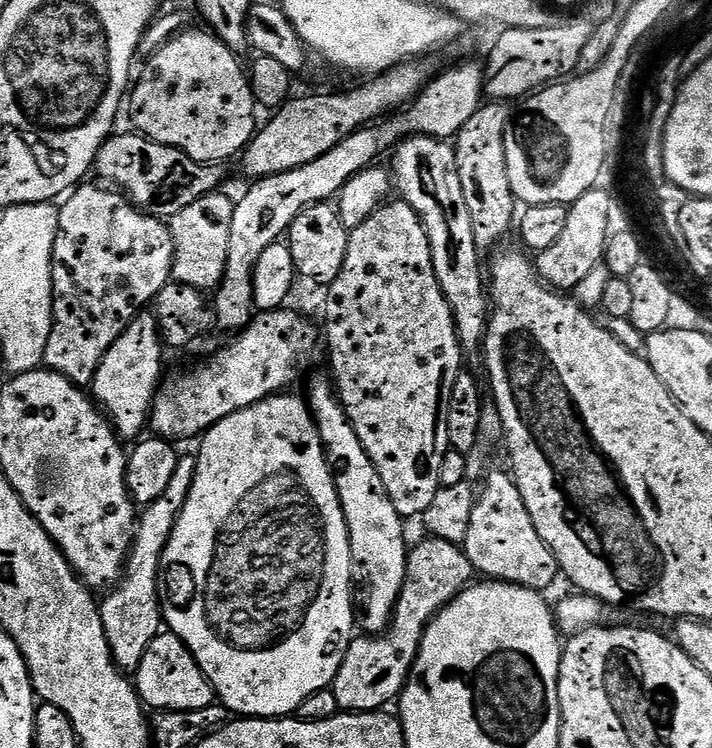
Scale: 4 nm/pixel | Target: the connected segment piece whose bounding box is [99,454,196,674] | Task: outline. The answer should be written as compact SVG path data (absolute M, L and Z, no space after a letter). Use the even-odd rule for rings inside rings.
M181 455L174 470L174 478L170 478L170 486L166 486L166 494L162 494L162 498L147 505L139 513L136 536L132 539L132 549L128 552L124 575L105 595L109 596L99 601L102 630L106 630L106 642L110 646L117 668L125 674L136 673L138 666L142 666L146 646L150 646L150 642L154 642L154 638L162 631L160 563L166 550L166 542L170 542L170 534L178 522L178 514L182 514L182 506L186 506L186 498L190 494L195 473L195 455Z

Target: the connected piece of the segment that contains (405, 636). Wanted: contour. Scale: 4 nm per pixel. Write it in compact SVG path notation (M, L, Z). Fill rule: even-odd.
M425 538L420 545L413 547L408 554L406 578L392 612L392 623L379 634L360 634L352 641L346 650L346 658L342 658L342 666L332 679L331 690L334 698L338 698L340 712L379 712L389 707L388 703L395 701L404 691L404 683L412 673L424 631L438 613L454 599L463 588L467 588L474 580L474 569L467 554L459 543Z

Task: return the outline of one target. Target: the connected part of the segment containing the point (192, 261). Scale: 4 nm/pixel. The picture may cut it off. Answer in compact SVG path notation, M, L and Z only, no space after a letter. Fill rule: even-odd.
M217 190L198 198L198 202L190 202L186 210L170 217L170 227L174 238L172 280L175 283L194 286L201 290L212 290L219 285L226 270L226 254L230 251L230 221L234 218L235 209L236 200L228 197L224 190Z

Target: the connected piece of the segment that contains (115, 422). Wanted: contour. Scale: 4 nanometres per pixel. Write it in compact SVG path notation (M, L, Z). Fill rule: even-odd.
M145 310L133 318L122 338L118 338L118 342L106 350L98 366L90 392L97 405L106 413L121 441L135 441L141 435L139 432L149 427L152 402L165 375L164 352L166 353L166 345L160 327L156 324L156 317L151 311Z

